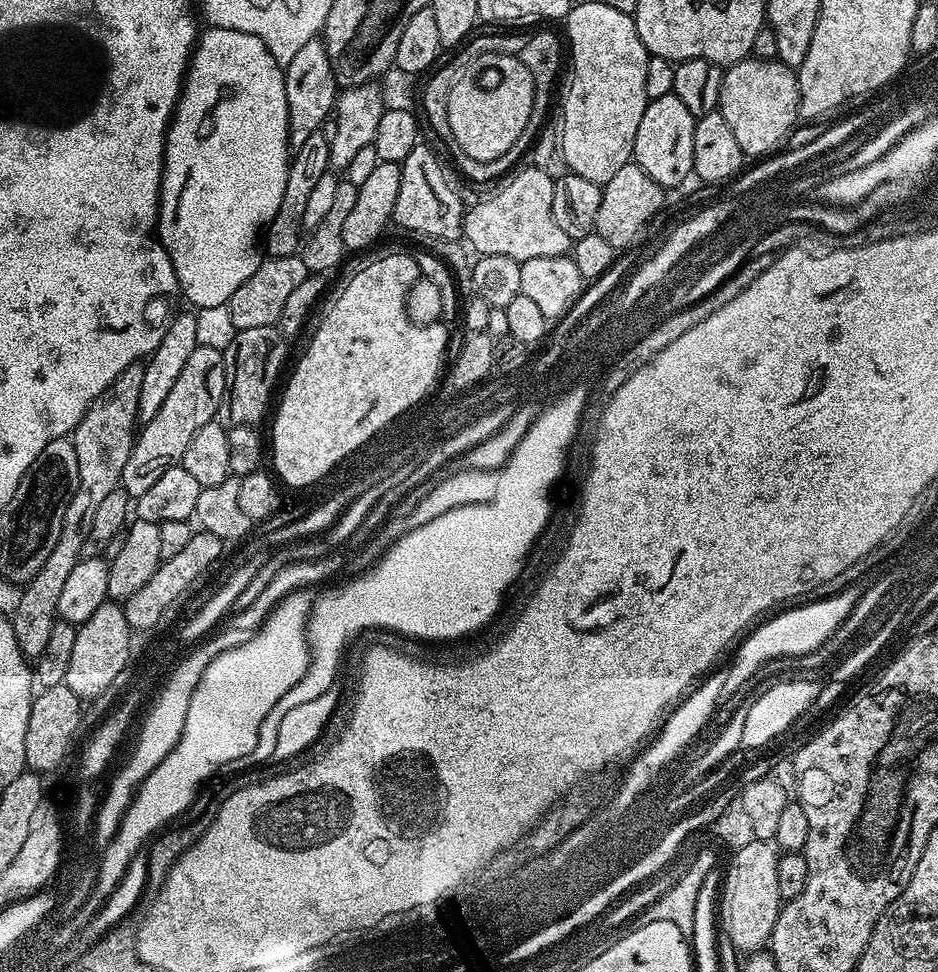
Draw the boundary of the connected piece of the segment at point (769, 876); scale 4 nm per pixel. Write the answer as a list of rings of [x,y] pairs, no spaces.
[[[770,840],[750,841],[748,845],[731,853],[732,865],[722,876],[722,891],[718,896],[718,924],[728,940],[743,954],[759,952],[771,941],[774,922],[778,918],[782,901],[778,894],[778,849]]]

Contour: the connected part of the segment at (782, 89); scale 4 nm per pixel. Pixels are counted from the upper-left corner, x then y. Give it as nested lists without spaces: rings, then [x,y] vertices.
[[[739,60],[724,72],[718,111],[722,118],[726,118],[745,157],[764,158],[775,153],[784,144],[784,135],[791,130],[792,123],[798,120],[799,110],[800,82],[797,73],[779,60]]]

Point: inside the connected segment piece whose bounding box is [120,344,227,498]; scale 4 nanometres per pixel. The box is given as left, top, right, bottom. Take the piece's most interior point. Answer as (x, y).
(194, 400)

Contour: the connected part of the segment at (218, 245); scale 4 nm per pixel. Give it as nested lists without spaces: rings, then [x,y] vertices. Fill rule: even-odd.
[[[205,27],[199,33],[192,58],[188,61],[188,74],[184,78],[184,87],[176,110],[172,114],[172,122],[168,126],[164,143],[164,173],[160,183],[160,219],[156,221],[156,231],[161,246],[170,254],[170,262],[174,266],[174,274],[178,278],[181,297],[199,310],[206,306],[222,306],[228,299],[258,270],[262,259],[262,233],[278,214],[278,206],[282,206],[282,194],[286,191],[286,178],[290,163],[290,145],[288,143],[288,107],[286,106],[286,86],[284,85],[284,68],[270,54],[266,42],[262,38],[254,38],[254,34],[242,34],[242,30],[226,30],[225,28]]]

